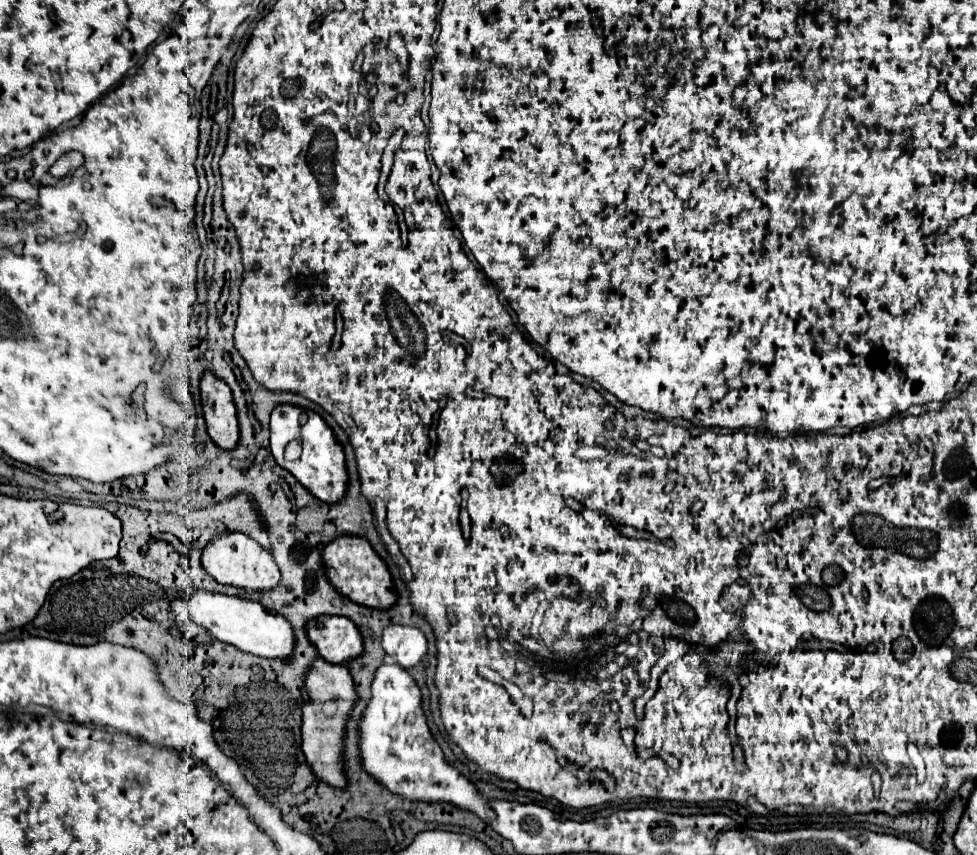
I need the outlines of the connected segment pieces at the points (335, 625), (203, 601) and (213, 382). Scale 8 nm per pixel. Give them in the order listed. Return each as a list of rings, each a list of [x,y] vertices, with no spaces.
[[[320,616],[320,620],[312,620],[312,624],[308,624],[308,636],[320,656],[334,664],[354,660],[364,652],[360,630],[344,616]]]
[[[196,592],[194,598],[186,602],[178,602],[178,600],[172,602],[172,612],[178,620],[184,620],[184,622],[192,620],[204,626],[220,642],[232,644],[242,652],[262,656],[262,658],[278,658],[278,660],[286,660],[294,654],[296,638],[294,638],[292,624],[288,622],[288,618],[272,610],[266,610],[260,602],[240,600],[234,596],[224,596],[214,592]]]
[[[206,372],[200,382],[200,392],[210,438],[218,448],[234,450],[240,440],[240,430],[230,388],[222,380],[216,380],[212,372]]]

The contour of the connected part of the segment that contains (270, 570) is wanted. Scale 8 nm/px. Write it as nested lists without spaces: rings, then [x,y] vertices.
[[[238,532],[220,536],[220,540],[212,540],[212,544],[202,554],[202,566],[210,576],[216,578],[216,582],[244,590],[272,590],[278,586],[280,580],[280,570],[272,554],[256,544],[252,538]]]

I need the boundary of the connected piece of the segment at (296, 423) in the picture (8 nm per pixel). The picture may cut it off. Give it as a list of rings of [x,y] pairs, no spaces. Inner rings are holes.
[[[290,404],[278,406],[272,412],[272,420],[270,420],[270,448],[276,462],[284,470],[288,470],[304,488],[308,488],[310,494],[314,494],[318,500],[326,504],[336,504],[344,498],[348,488],[348,468],[346,468],[344,448],[342,444],[338,444],[330,426],[316,412],[306,408],[296,408]],[[294,438],[302,440],[302,456],[296,462],[288,462],[284,460],[284,448]]]

